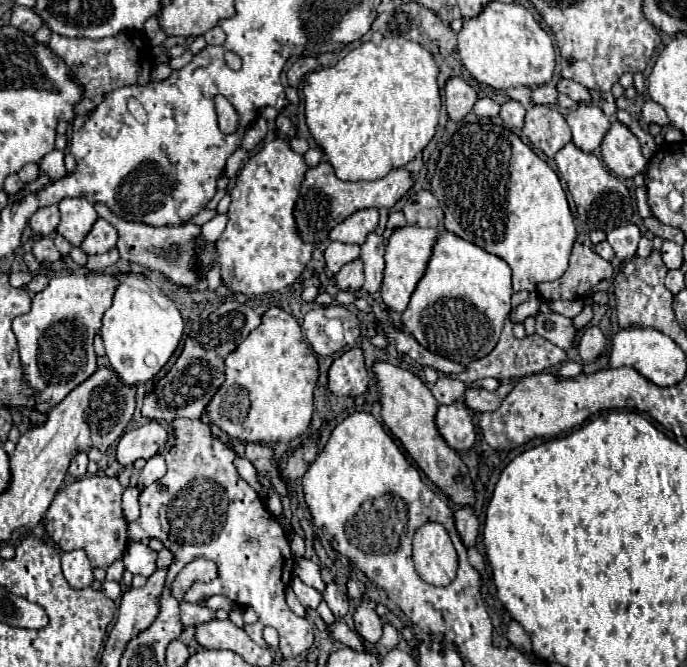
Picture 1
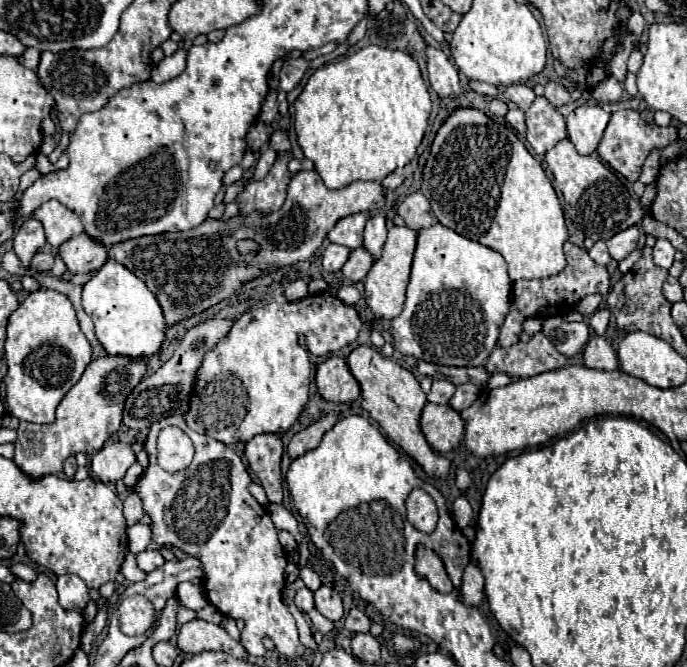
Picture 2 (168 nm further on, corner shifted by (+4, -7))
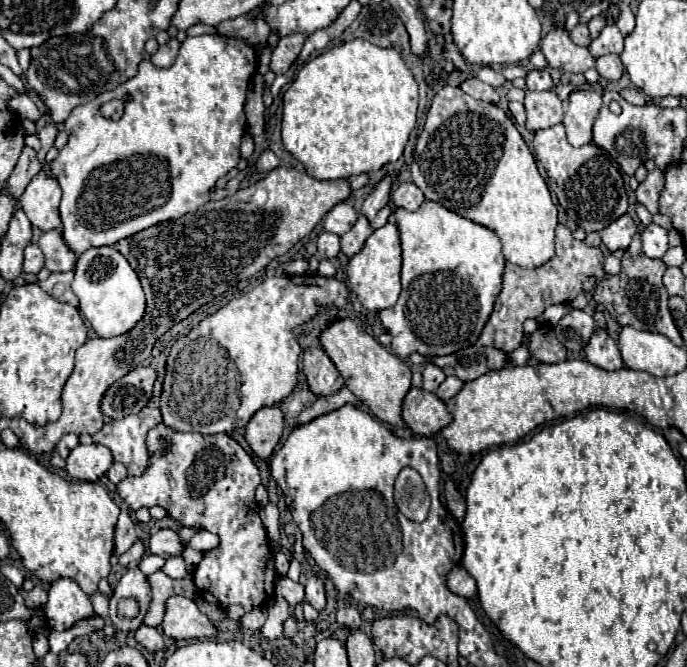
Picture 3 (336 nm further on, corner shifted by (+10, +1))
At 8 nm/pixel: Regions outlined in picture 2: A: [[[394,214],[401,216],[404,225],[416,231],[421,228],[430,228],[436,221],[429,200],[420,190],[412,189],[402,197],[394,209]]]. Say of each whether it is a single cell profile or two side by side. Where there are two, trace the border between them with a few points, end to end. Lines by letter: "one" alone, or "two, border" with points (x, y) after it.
A: one

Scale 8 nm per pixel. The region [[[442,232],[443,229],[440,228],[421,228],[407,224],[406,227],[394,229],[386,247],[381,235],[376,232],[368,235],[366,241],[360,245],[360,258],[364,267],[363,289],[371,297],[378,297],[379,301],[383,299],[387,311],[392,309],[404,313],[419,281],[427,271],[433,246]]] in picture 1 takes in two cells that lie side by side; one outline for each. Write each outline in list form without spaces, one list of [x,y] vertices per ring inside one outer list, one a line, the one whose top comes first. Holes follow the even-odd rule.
[[[408,225],[399,229],[394,229],[384,254],[385,270],[383,281],[380,285],[378,299],[383,299],[387,305],[385,309],[404,313],[408,303],[417,289],[417,285],[423,274],[427,271],[429,259],[431,259],[432,249],[435,242],[442,234],[440,228],[421,228]]]
[[[376,232],[368,235],[366,241],[360,245],[360,258],[364,267],[363,289],[377,299],[380,285],[383,281],[386,248],[383,237]]]

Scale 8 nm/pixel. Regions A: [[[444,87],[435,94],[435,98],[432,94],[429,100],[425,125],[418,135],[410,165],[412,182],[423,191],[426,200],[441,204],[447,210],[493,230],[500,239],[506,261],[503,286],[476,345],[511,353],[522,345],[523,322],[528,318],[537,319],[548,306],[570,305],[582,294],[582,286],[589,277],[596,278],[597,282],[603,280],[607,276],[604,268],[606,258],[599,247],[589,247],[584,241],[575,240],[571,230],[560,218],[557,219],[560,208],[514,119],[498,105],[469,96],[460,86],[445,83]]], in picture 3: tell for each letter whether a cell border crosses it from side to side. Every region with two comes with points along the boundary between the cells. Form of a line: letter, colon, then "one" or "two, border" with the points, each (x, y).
A: two, border (559, 220), (554, 229), (555, 252), (552, 257), (532, 268), (506, 263)

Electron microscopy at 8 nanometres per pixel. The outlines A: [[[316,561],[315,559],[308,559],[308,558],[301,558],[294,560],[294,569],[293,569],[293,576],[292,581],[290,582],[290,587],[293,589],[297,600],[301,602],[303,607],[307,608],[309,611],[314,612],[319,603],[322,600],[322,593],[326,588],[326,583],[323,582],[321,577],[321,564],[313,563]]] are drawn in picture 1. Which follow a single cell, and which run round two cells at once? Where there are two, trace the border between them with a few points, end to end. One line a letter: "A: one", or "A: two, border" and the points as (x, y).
A: two, border (293, 575), (298, 576), (307, 585), (312, 586), (321, 594)

